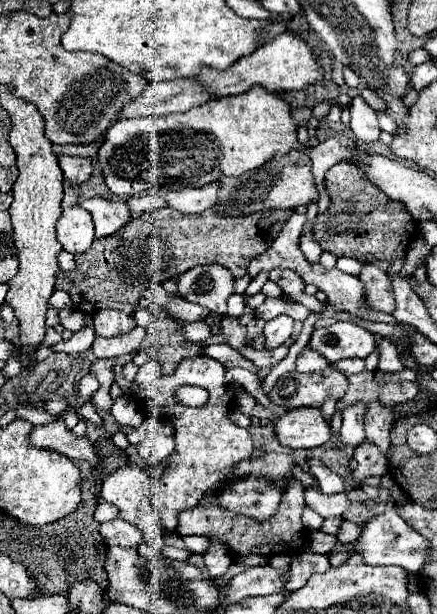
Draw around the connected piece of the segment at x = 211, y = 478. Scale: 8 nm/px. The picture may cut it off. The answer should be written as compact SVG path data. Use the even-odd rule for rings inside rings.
M196 355L182 359L172 375L160 377L152 383L142 383L134 401L142 407L160 407L164 409L170 425L174 427L176 447L168 457L168 467L160 479L156 507L160 511L162 523L168 531L174 531L178 525L178 513L192 509L206 495L208 489L216 487L218 481L226 479L234 467L250 459L254 445L246 429L238 427L230 415L234 411L234 401L228 397L228 383L224 381L224 365L212 357ZM182 385L198 385L208 391L208 401L202 407L184 407L174 399L174 391Z

